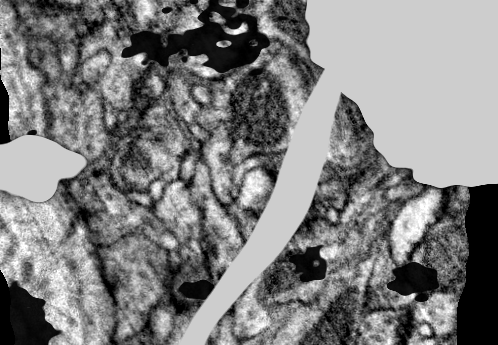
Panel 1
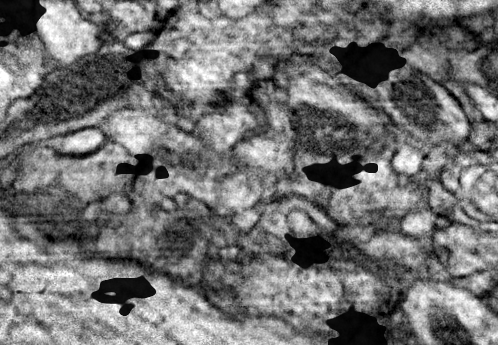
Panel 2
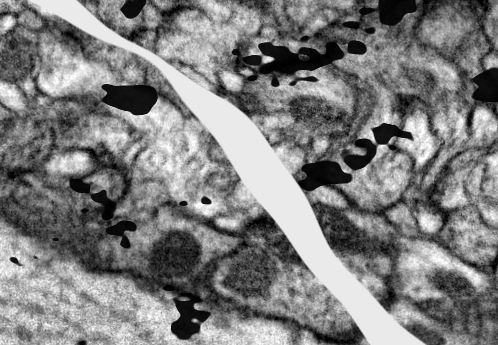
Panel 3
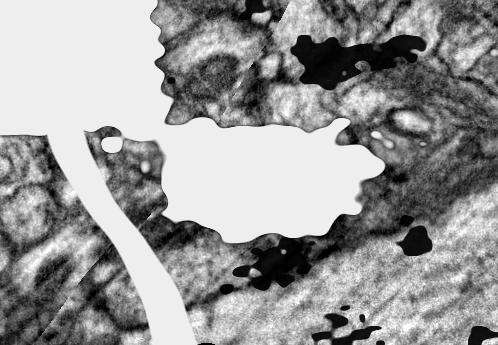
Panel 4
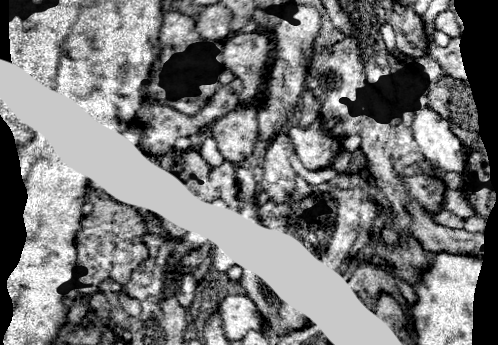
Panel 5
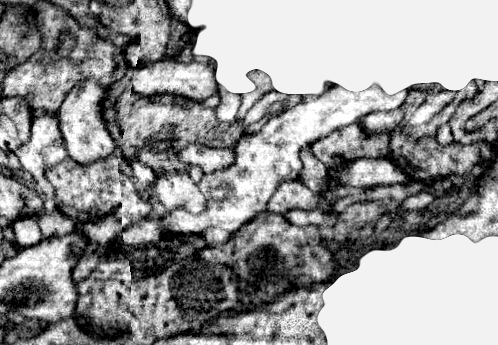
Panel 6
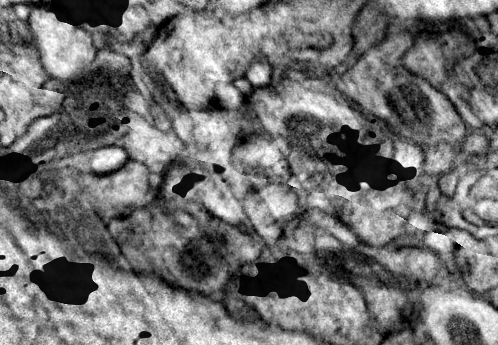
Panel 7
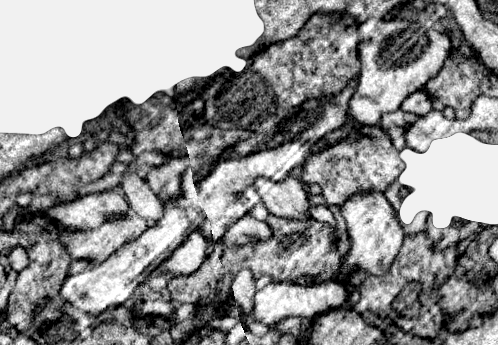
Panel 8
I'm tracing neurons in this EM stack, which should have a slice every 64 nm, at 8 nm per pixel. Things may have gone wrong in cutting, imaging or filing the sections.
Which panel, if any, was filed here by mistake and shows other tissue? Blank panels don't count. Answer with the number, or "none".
none

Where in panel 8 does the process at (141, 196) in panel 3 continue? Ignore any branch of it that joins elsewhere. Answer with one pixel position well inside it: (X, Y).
(163, 179)

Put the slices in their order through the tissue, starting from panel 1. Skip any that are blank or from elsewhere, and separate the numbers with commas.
1, 5, 2, 7, 4, 3, 6, 8

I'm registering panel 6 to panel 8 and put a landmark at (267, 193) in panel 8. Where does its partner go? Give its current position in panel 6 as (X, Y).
(190, 191)

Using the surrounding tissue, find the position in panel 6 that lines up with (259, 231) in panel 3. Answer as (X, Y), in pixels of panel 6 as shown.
(183, 245)

